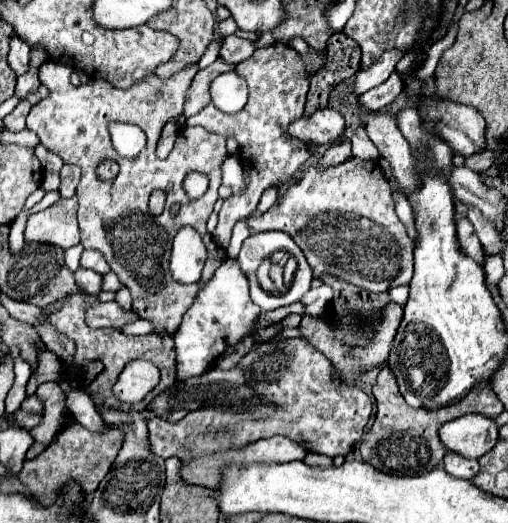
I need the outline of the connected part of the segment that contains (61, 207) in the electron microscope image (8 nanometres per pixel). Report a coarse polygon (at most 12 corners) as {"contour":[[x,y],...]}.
{"contour":[[78,197],[30,215],[26,243],[80,243]]}

